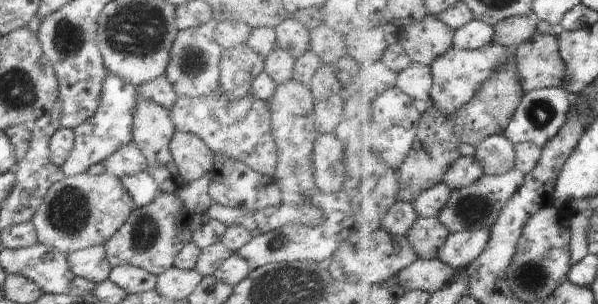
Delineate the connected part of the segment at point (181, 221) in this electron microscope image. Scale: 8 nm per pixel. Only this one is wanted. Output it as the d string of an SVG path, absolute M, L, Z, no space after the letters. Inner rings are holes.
M160 191L152 203L132 211L126 223L108 239L104 251L111 266L130 264L158 276L174 266L174 258L191 240L190 211L180 203L176 193Z

